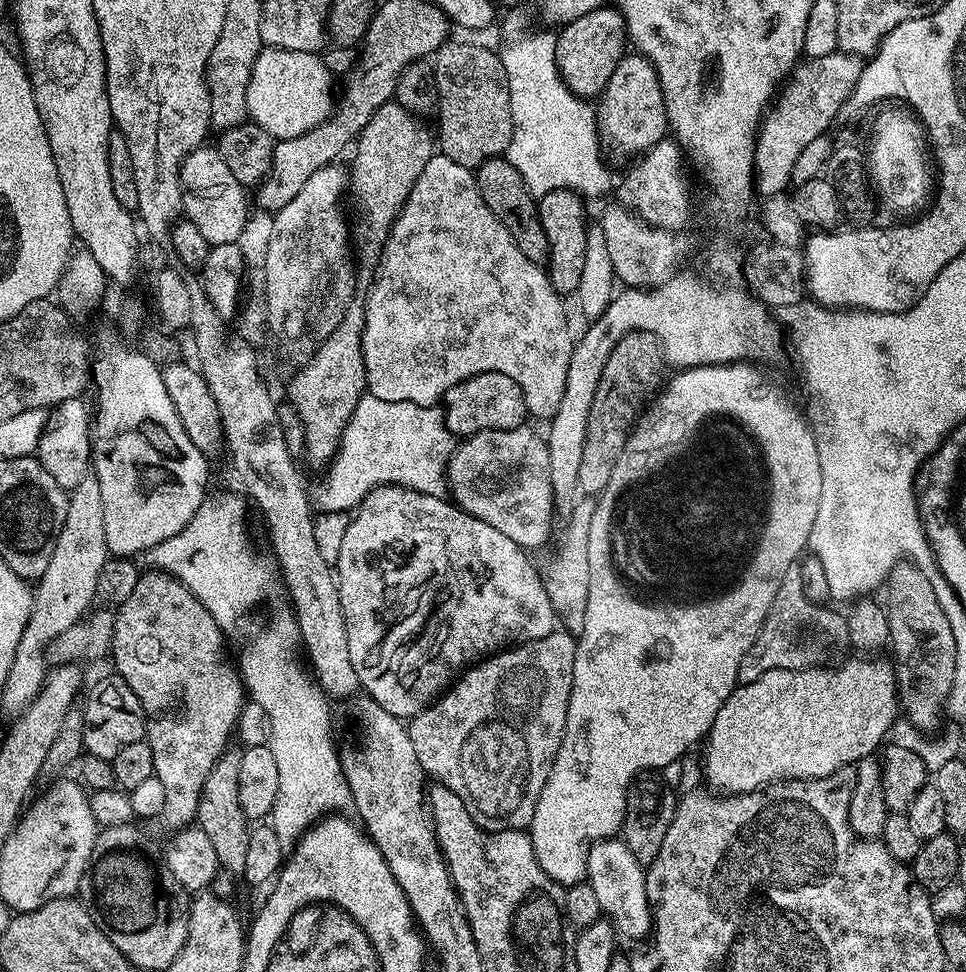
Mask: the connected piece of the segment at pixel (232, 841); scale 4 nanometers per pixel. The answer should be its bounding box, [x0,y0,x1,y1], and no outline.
[195,750,250,874]

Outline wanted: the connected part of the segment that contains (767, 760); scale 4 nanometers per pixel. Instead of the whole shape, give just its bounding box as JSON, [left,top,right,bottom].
[702,659,900,794]

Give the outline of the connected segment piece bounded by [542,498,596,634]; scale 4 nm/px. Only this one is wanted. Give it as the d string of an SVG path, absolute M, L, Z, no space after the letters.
M592 498L577 499L574 510L568 524L568 537L564 540L564 545L556 552L556 557L549 562L548 565L543 565L542 575L544 577L544 585L546 586L546 594L550 598L550 602L556 611L556 619L567 631L578 634L582 630L582 626L586 622L586 602L590 594L590 566L586 562L586 537L590 530L590 514L594 514L596 509L596 500Z

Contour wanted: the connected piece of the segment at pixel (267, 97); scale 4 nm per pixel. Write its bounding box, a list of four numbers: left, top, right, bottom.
[246,47,336,140]

